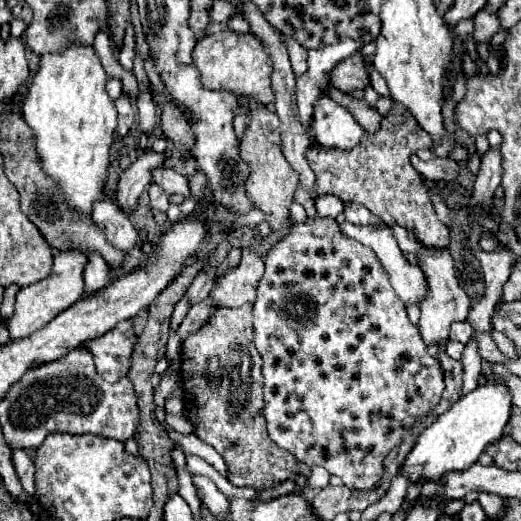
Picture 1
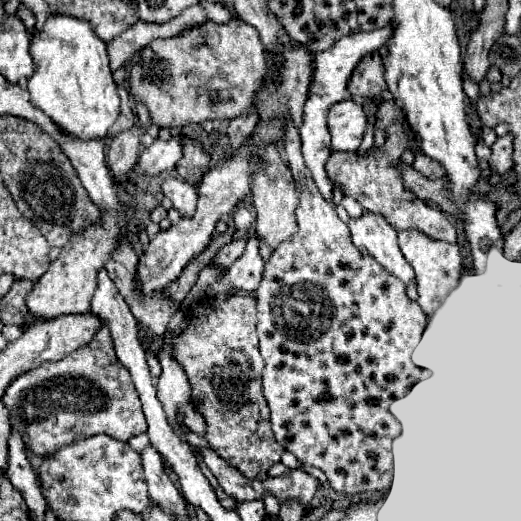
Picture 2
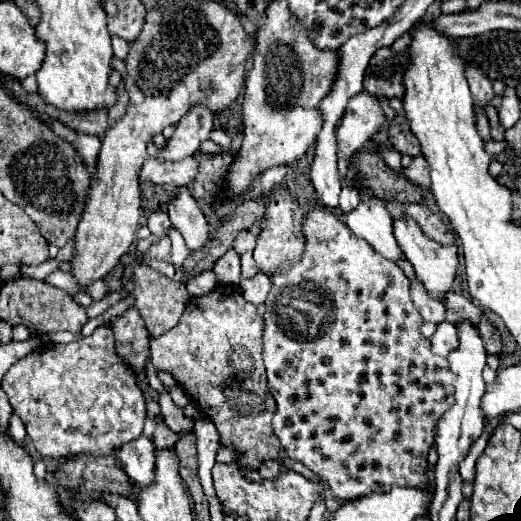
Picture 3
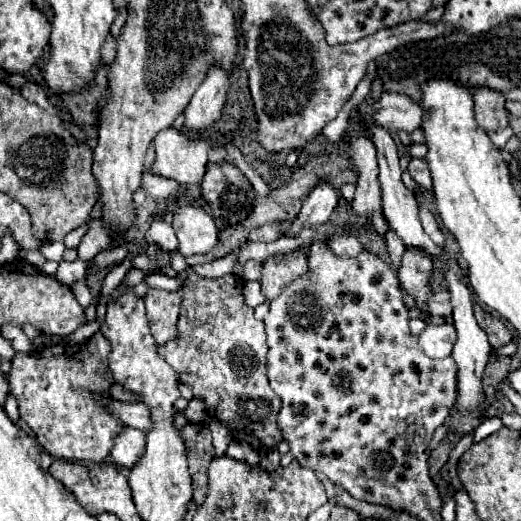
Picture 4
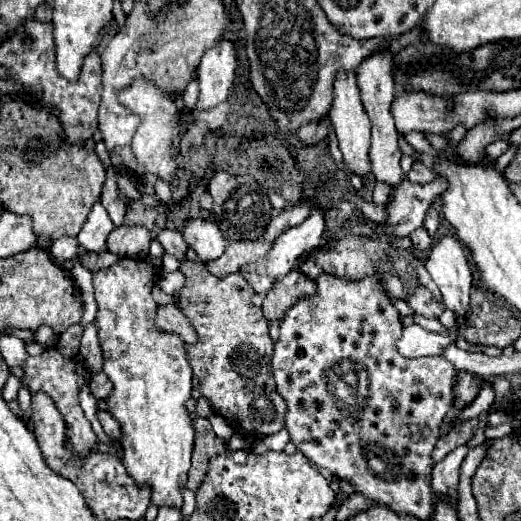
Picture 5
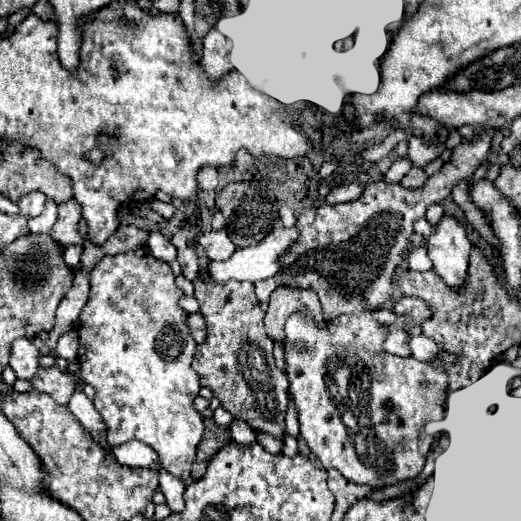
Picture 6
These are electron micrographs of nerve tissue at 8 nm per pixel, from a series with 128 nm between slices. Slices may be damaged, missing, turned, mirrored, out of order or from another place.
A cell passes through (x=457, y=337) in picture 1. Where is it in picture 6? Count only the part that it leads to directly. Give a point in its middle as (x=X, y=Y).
(x=397, y=344)

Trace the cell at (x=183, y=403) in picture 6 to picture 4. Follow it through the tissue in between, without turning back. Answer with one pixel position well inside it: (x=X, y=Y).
(x=161, y=487)

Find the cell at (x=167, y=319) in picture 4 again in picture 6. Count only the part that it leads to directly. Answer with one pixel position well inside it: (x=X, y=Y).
(x=197, y=328)

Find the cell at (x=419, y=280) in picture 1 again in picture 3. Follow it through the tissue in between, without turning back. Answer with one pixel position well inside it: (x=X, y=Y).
(x=372, y=221)

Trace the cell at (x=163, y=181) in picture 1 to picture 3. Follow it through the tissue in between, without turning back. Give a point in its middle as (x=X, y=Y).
(x=184, y=213)

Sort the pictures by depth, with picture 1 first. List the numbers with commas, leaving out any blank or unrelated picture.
1, 2, 3, 4, 5, 6

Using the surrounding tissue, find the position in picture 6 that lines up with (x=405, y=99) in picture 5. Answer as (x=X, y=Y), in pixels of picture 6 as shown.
(x=404, y=100)

